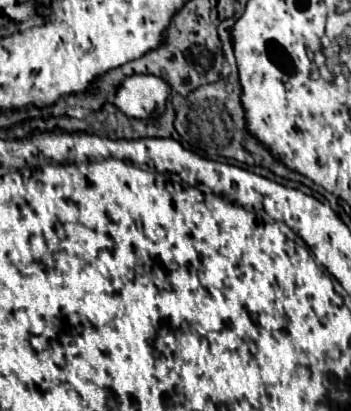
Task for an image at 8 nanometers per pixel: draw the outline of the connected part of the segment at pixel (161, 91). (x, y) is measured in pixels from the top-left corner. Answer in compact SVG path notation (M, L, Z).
M132 75L116 91L116 107L128 117L158 119L164 113L170 87L154 75Z

